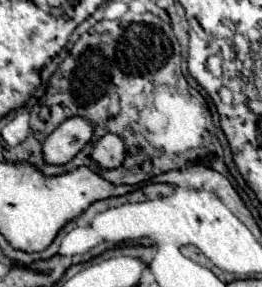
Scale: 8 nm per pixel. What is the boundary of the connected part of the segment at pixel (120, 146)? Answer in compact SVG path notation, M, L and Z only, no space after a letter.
M107 133L103 135L95 145L91 157L105 169L115 169L123 163L125 159L125 143L119 135Z

